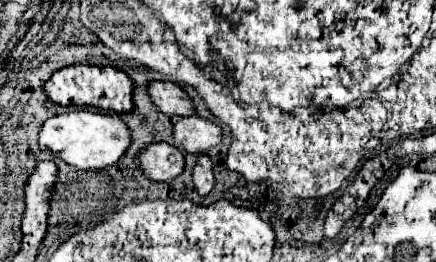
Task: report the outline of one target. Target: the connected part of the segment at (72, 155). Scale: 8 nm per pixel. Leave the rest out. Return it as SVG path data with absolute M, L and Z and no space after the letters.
M87 109L49 117L37 133L37 143L41 151L51 151L61 161L77 169L103 169L117 163L117 159L129 147L129 141L129 129L121 119L103 113L91 113Z

